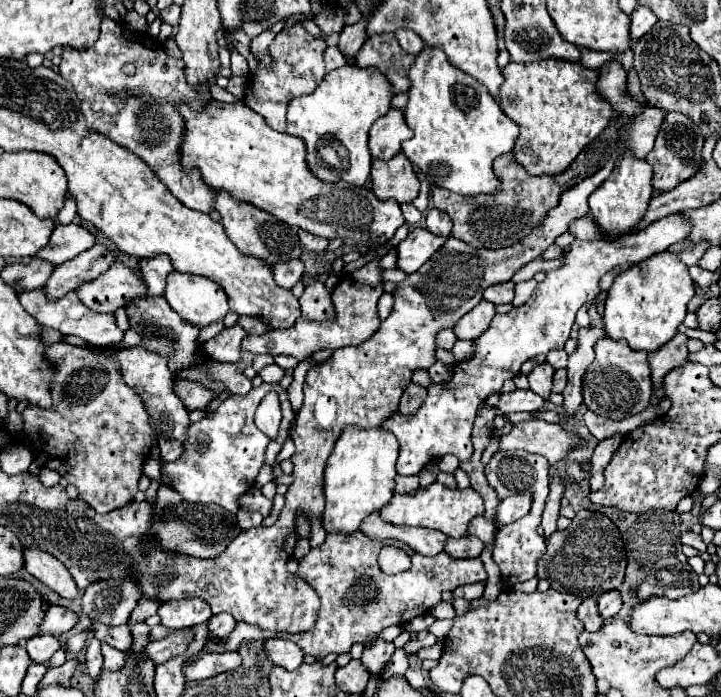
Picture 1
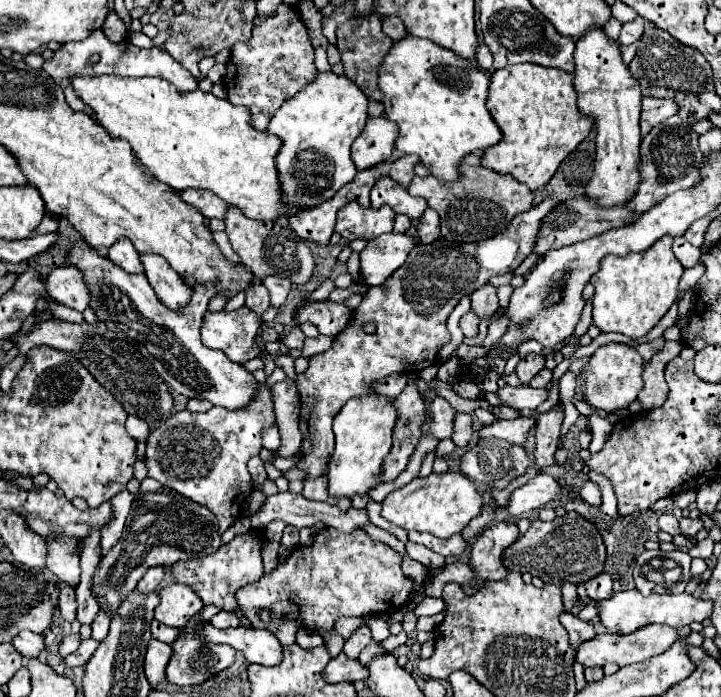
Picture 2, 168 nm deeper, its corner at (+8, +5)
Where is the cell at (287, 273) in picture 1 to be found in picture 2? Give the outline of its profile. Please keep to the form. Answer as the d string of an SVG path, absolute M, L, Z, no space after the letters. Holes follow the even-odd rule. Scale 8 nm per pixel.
M268 276L262 280L262 284L268 288L270 292L270 308L280 308L286 302L286 296L290 292L290 282L286 278L276 278L276 276Z

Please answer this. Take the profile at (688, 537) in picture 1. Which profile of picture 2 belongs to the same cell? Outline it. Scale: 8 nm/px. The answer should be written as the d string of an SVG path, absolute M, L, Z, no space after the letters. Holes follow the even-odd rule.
M660 514L660 516L658 516L658 526L660 526L660 530L664 530L664 532L668 532L668 534L672 534L672 536L680 534L680 532L676 530L678 520L676 520L672 514Z

